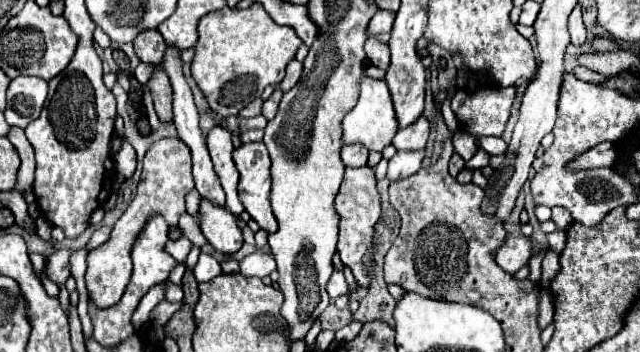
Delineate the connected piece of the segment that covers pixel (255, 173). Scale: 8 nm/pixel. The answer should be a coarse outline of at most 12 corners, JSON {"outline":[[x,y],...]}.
{"outline":[[266,145],[232,151],[240,173],[238,195],[268,233],[278,229],[270,207]]}

